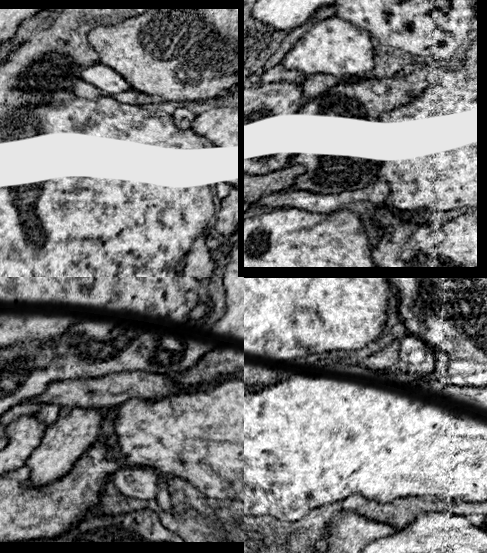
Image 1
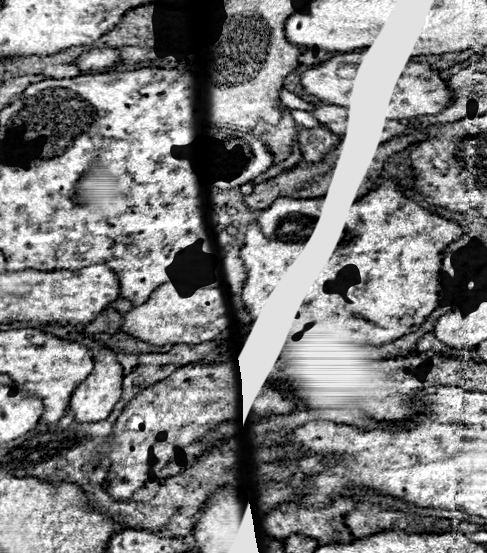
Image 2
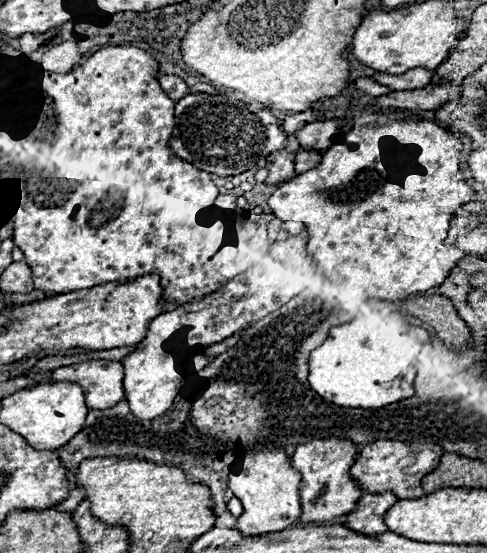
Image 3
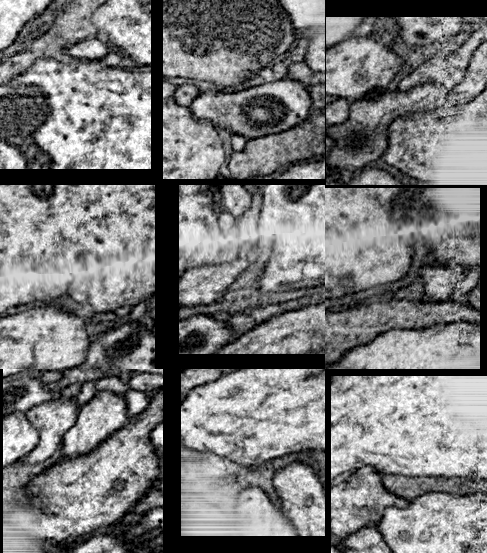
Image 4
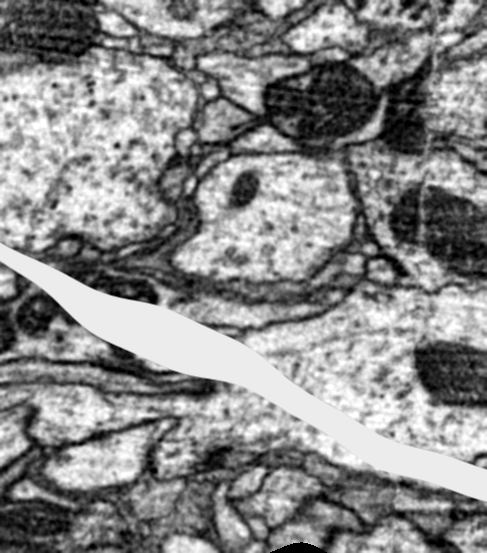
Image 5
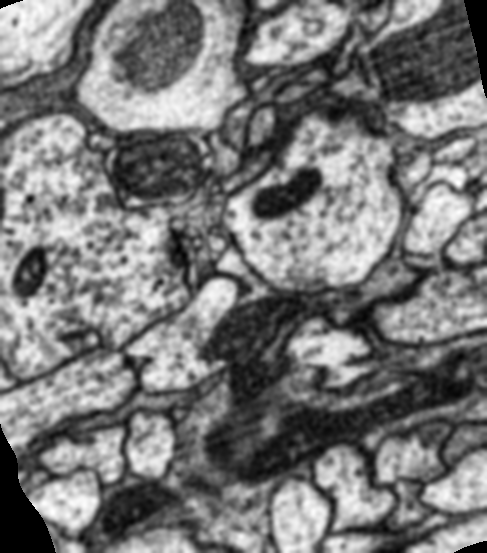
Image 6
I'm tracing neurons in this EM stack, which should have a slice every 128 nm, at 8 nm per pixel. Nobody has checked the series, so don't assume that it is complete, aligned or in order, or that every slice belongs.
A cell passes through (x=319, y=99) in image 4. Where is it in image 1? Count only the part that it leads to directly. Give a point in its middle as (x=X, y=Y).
(x=316, y=85)

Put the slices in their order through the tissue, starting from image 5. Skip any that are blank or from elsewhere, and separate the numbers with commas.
5, 1, 4, 2, 6, 3

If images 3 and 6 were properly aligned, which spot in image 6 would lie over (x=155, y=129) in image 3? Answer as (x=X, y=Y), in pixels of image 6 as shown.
(x=93, y=187)

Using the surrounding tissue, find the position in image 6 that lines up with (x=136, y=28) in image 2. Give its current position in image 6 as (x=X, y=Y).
(x=0, y=101)

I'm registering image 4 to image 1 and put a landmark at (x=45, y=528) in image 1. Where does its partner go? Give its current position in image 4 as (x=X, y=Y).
(x=73, y=529)

